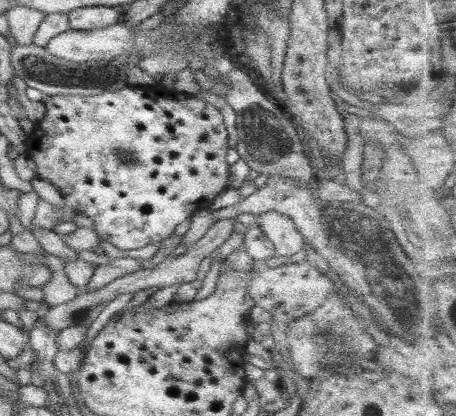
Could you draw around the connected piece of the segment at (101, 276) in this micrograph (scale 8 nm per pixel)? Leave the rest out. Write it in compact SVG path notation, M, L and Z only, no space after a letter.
M119 257L111 259L105 265L97 266L88 283L83 288L79 288L78 294L97 291L112 280L142 269L139 261L140 259L137 260L131 257Z

